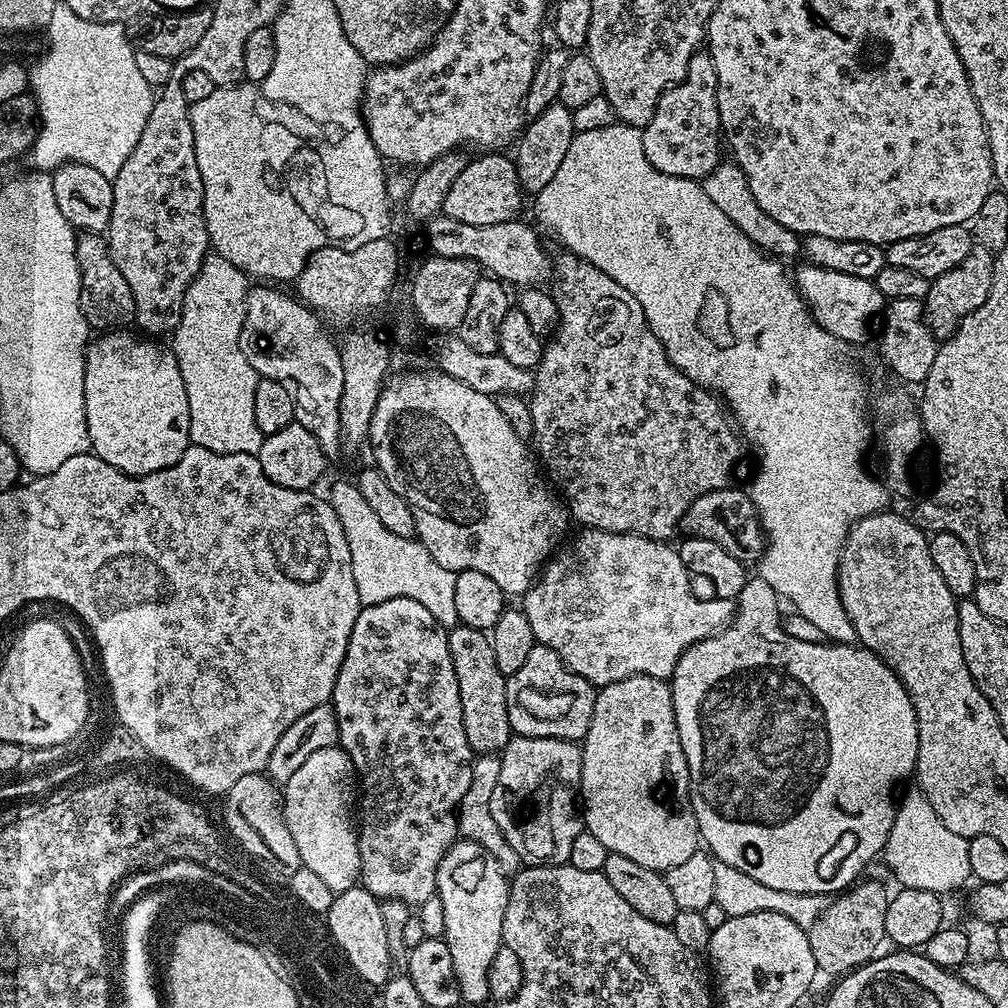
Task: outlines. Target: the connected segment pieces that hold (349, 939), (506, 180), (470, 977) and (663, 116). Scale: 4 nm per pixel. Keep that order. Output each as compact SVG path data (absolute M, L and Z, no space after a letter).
M363 886L337 892L333 895L332 905L326 914L326 923L332 933L332 941L352 963L354 970L362 974L366 982L383 986L388 981L392 967L390 950L386 946L386 926L382 926L382 910L378 897L367 892Z
M492 150L487 154L480 154L475 158L469 159L467 166L454 178L454 186L446 194L443 215L455 218L458 222L466 222L469 226L494 226L494 222L506 222L507 220L517 219L521 215L520 203L526 199L525 193L518 182L516 166L511 155L501 154L499 151Z
M457 839L455 844L442 858L436 875L436 895L442 902L442 910L446 913L446 930L442 939L446 946L450 946L450 959L454 961L454 974L458 974L458 990L460 999L466 1005L480 1004L489 999L488 975L490 962L494 962L494 954L502 947L502 922L506 914L508 901L509 877L500 869L498 862L478 842L473 840Z
M707 50L695 52L690 58L690 66L686 78L682 78L660 96L658 106L654 110L654 118L642 129L642 150L646 150L646 158L650 158L650 166L662 174L670 174L678 178L700 182L721 163L722 133L720 115L718 114L718 74L714 74L712 55Z

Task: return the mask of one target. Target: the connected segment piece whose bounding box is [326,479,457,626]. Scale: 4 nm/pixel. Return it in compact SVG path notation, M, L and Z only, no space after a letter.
M351 479L334 481L326 499L334 514L338 514L338 522L342 522L350 546L350 566L354 566L354 586L358 586L361 605L390 602L390 598L414 598L414 602L422 602L440 624L452 626L457 623L452 617L455 572L438 566L419 539L402 538L394 534L394 530L386 530L374 510L366 506L366 498L362 498Z

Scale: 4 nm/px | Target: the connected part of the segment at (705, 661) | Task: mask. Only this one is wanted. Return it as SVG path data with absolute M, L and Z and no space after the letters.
M749 578L744 584L744 591L734 601L734 611L731 620L712 636L699 640L697 644L691 644L684 651L682 658L674 666L670 683L672 686L672 701L674 702L674 722L678 730L678 738L682 742L682 750L686 754L686 766L688 767L688 794L690 797L690 810L696 816L696 824L700 827L700 839L706 845L707 851L716 860L726 862L726 866L734 866L734 870L742 870L742 874L750 874L750 878L757 880L762 886L770 886L770 890L790 890L790 894L818 894L828 896L829 894L840 894L852 888L861 879L860 871L867 869L883 853L886 846L886 838L890 834L890 826L894 826L896 817L897 801L892 800L892 791L903 782L904 779L913 775L918 758L918 718L914 714L914 706L910 702L910 694L902 686L902 682L893 674L892 668L881 662L877 656L863 646L856 644L837 644L835 642L800 642L792 638L786 631L780 629L778 611L778 597L773 588L768 588L766 582L759 578Z

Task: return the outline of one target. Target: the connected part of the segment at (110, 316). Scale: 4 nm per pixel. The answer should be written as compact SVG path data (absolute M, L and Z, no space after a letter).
M81 231L76 238L76 261L80 271L80 309L89 329L127 329L136 318L135 298L129 283L114 264L107 239L99 232Z

